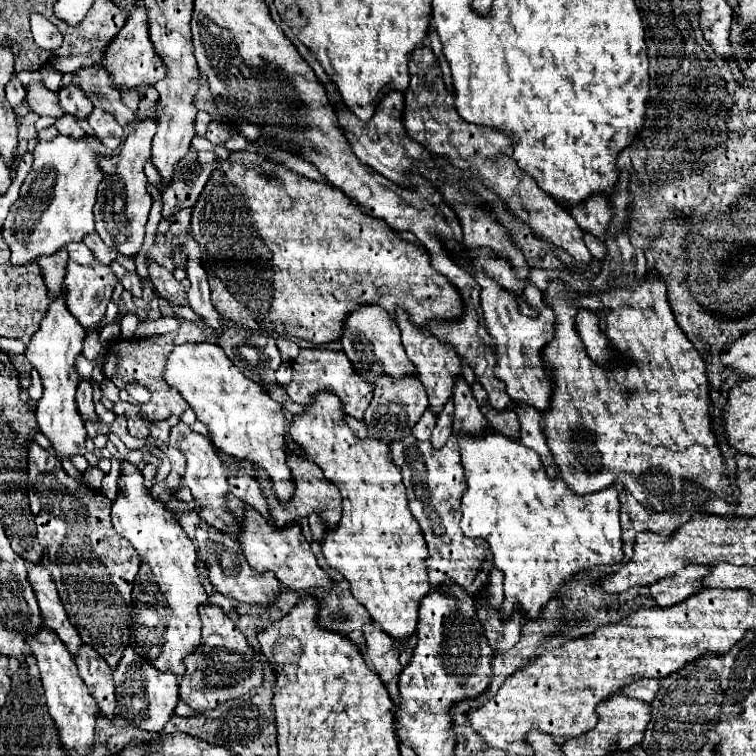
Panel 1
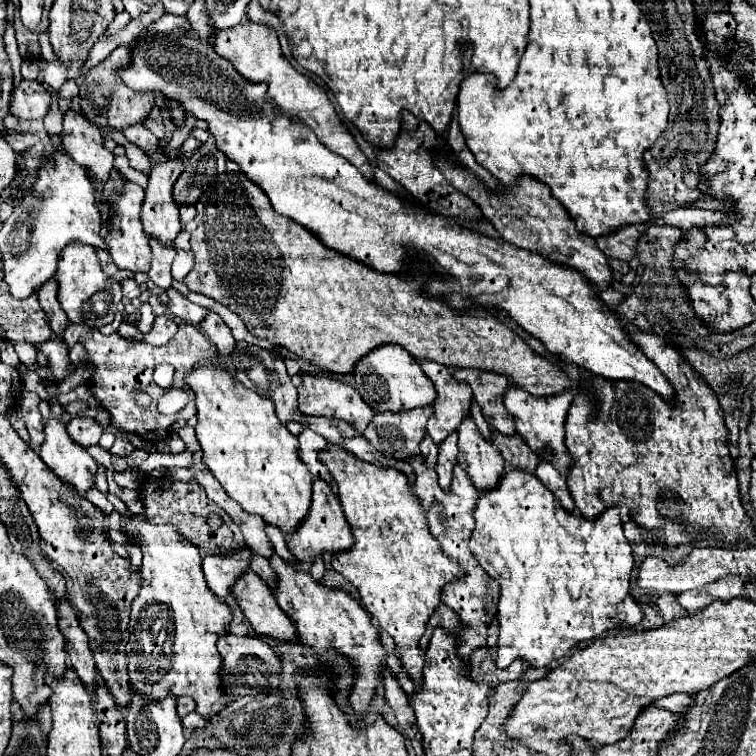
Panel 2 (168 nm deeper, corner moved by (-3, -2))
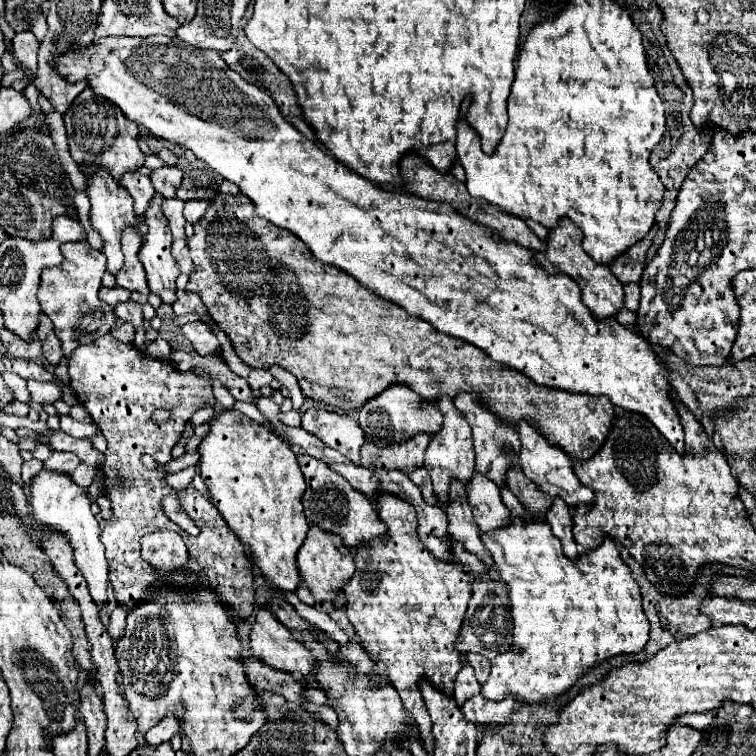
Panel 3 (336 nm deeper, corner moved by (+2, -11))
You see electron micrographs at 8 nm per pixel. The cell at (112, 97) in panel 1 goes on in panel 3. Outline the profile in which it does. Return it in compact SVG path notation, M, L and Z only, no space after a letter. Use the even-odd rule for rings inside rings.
M156 168L150 174L152 186L156 192L160 192L164 198L174 198L174 192L178 190L180 182L182 182L182 170L178 168Z

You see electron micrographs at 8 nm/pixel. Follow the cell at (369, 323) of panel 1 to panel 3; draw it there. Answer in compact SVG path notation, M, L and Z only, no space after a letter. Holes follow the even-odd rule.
M392 384L392 388L386 388L380 396L374 396L358 410L358 424L364 430L366 440L376 444L394 444L412 438L416 432L436 434L442 426L442 414L434 404L420 404L420 396L410 388L404 388L404 384Z

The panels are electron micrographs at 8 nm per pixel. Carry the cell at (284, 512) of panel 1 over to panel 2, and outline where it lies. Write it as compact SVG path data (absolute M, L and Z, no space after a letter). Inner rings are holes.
M315 479L313 483L313 503L311 503L311 509L309 509L309 515L305 517L305 523L301 523L301 527L289 535L289 541L287 541L287 547L289 551L301 561L301 563L309 563L313 565L317 555L323 555L323 553L343 553L343 551L349 551L353 547L353 533L351 533L351 527L343 515L343 509L341 509L341 503L337 499L337 495L333 493L333 487L325 481L319 481Z

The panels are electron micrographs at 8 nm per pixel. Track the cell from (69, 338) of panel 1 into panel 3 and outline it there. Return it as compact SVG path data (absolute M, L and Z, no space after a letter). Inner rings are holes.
M42 468L30 484L30 504L32 504L32 516L36 522L36 530L40 528L50 528L50 530L60 530L70 538L70 544L74 548L74 560L76 566L80 568L82 576L88 582L92 598L102 606L108 596L106 596L106 586L108 586L108 562L104 558L104 544L100 542L100 528L98 520L90 510L90 498L86 488L78 486L70 474L54 472Z

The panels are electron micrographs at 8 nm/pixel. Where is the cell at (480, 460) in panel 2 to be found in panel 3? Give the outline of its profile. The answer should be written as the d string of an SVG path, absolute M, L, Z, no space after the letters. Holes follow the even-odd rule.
M476 472L476 476L472 476L472 484L468 484L466 492L468 492L468 504L472 508L474 520L482 532L490 532L498 526L508 524L510 510L504 506L502 498L500 498L500 488L496 484L492 484L492 480L488 480L486 476L480 476L480 472Z

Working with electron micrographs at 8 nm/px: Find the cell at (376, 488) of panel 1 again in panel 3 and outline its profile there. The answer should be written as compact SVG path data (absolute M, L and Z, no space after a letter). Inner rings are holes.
M384 492L384 496L376 496L374 508L386 524L386 534L362 542L354 550L356 572L342 590L348 600L346 612L348 620L354 622L362 646L378 658L378 670L388 674L388 680L398 690L404 708L418 724L426 750L432 752L432 726L428 712L424 710L418 680L424 676L444 694L452 696L454 678L462 666L460 652L452 644L458 638L472 596L472 582L462 566L442 562L426 550L416 532L418 522L412 504Z

